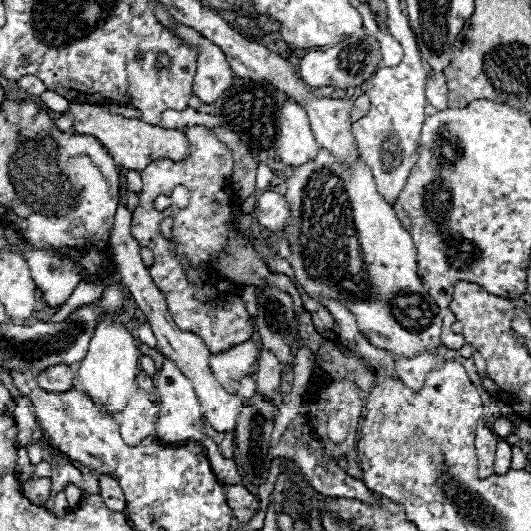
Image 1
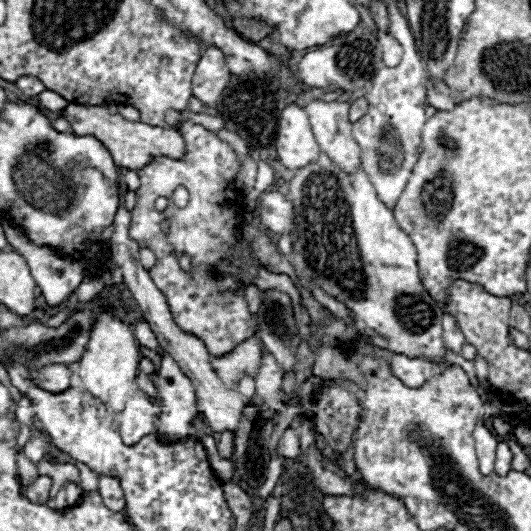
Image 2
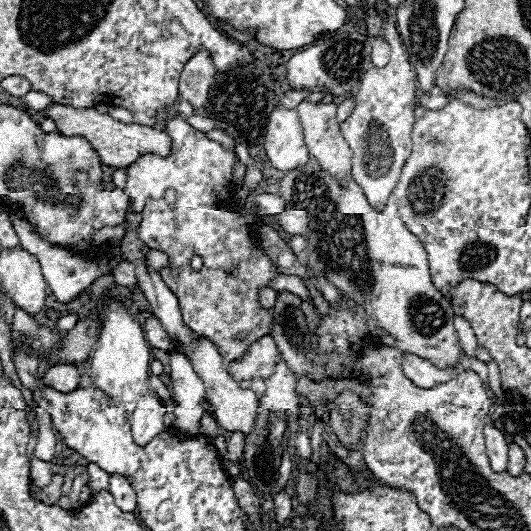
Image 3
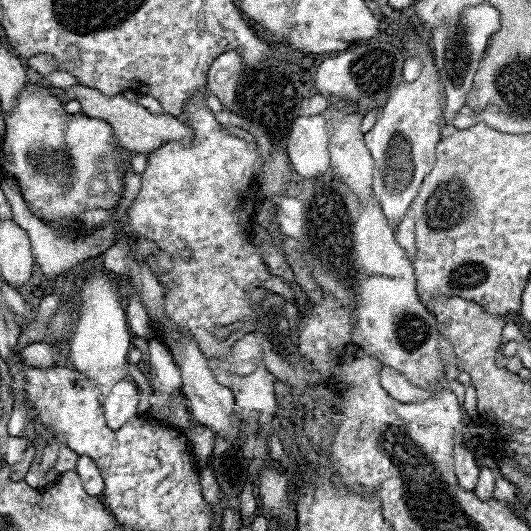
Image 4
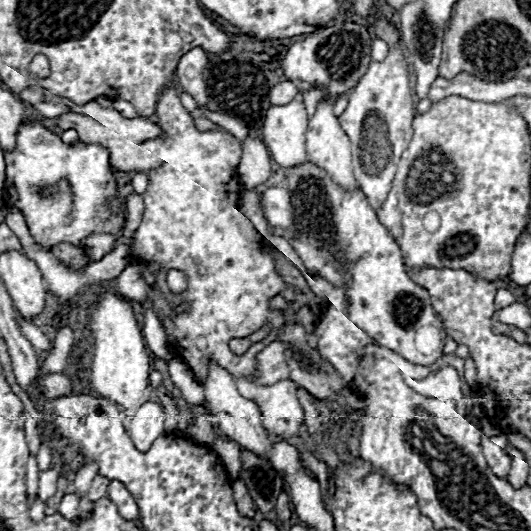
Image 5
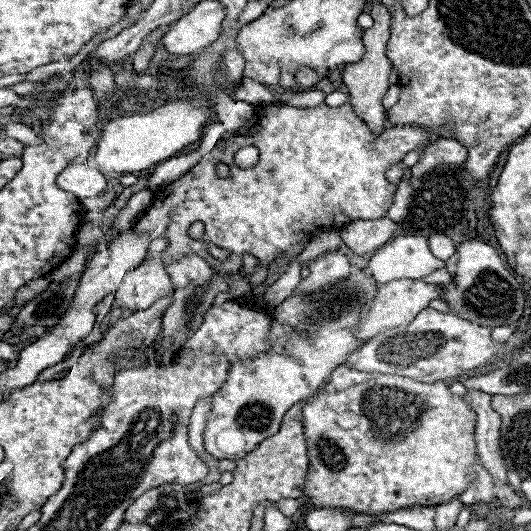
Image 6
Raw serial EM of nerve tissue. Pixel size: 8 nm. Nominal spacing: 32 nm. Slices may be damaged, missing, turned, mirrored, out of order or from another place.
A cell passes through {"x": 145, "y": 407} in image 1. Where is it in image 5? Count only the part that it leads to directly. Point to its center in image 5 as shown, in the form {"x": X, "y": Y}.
{"x": 147, "y": 426}

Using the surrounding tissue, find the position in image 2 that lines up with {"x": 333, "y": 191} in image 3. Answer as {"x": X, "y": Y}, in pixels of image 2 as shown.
{"x": 344, "y": 191}

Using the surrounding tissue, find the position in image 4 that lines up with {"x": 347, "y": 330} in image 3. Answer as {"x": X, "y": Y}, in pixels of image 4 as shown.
{"x": 329, "y": 337}

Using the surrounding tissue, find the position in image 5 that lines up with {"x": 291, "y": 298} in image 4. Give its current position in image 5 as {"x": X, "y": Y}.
{"x": 306, "y": 304}

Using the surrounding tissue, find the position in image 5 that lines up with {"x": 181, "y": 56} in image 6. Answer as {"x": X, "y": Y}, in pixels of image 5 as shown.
{"x": 45, "y": 301}

